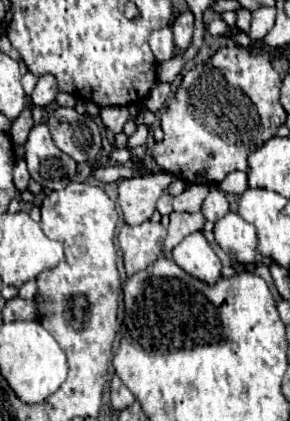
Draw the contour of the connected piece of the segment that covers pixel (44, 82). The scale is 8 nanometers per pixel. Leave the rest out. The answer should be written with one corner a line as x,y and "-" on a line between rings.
44,74
44,76
38,78
38,84
36,84
34,92
32,92
32,104
40,106
40,108
46,108
46,106
54,104
56,94
58,94
56,78
52,74

